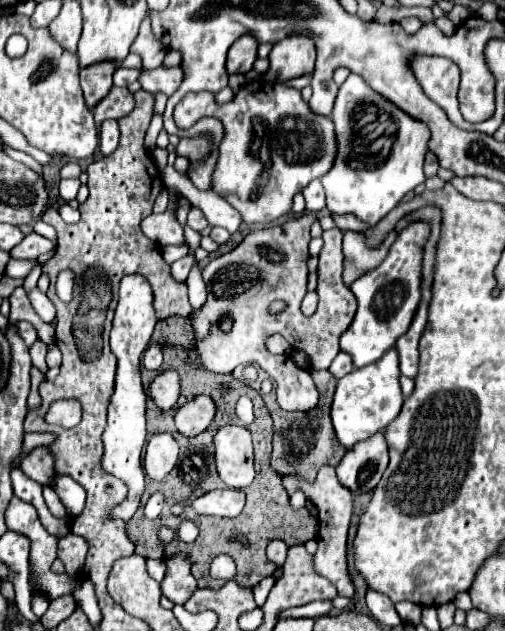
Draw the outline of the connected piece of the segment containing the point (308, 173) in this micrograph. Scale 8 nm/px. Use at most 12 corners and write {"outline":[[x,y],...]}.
{"outline":[[253,80],[223,106],[185,96],[217,118],[211,190],[245,224],[289,214],[337,150],[297,88]]}

